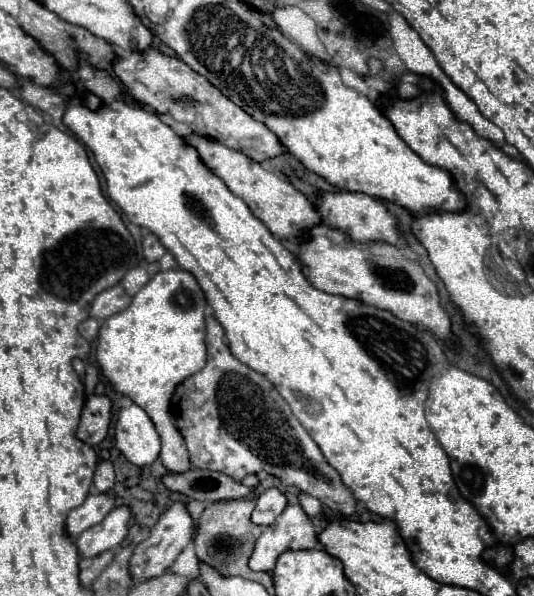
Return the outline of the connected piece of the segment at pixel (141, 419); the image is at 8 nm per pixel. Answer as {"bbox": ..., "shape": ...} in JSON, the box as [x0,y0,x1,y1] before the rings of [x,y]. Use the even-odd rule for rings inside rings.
{"bbox":[115,404,159,466],"shape":[[[137,404],[119,412],[115,424],[115,446],[135,466],[149,466],[159,456],[159,434],[147,412]]]}

